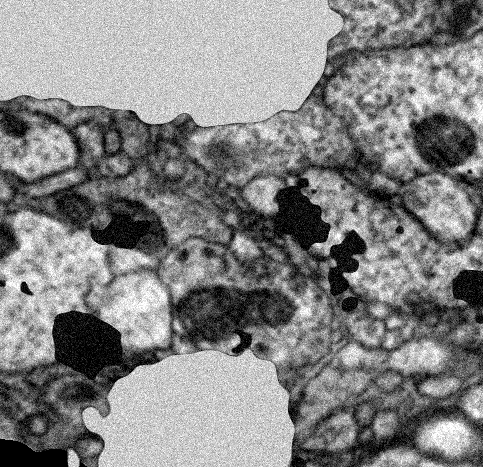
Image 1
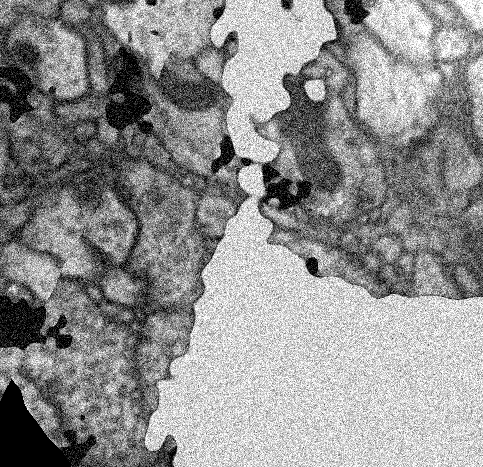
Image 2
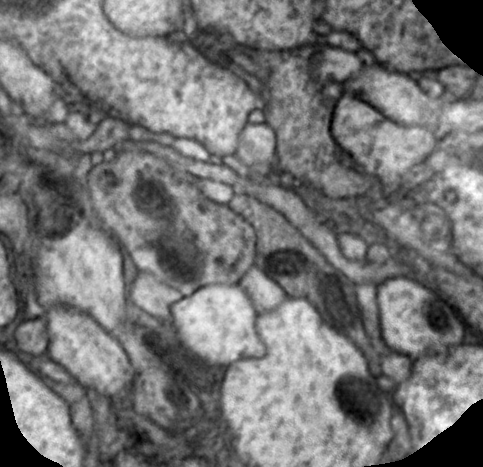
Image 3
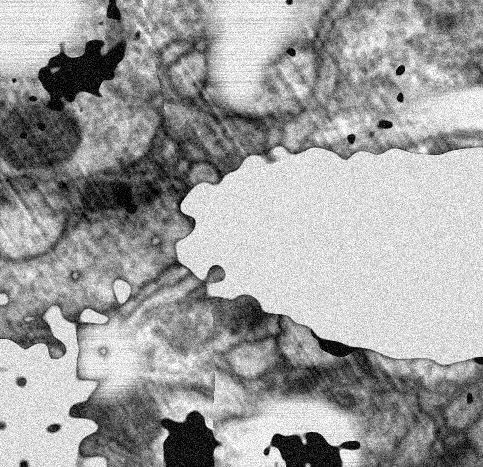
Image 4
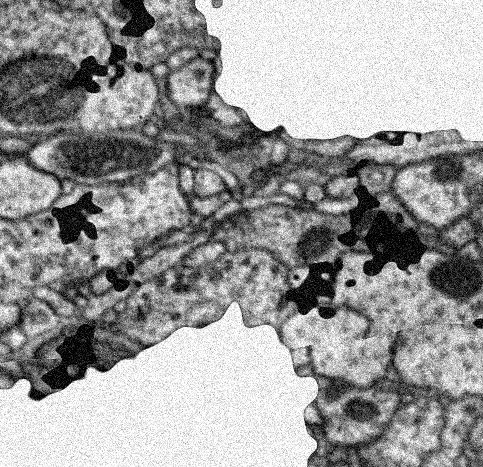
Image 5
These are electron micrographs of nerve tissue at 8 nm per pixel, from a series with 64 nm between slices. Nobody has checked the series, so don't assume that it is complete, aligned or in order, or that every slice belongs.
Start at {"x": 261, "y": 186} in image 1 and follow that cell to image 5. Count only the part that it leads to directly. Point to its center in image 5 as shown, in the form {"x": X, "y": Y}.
{"x": 207, "y": 184}

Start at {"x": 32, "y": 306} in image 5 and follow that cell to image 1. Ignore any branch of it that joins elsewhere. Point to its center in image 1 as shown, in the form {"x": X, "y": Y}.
{"x": 391, "y": 339}

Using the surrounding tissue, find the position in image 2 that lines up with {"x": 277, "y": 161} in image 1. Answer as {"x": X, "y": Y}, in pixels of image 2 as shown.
{"x": 192, "y": 241}

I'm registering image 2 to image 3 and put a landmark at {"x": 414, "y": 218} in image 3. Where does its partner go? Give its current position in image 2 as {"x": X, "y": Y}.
{"x": 46, "y": 160}

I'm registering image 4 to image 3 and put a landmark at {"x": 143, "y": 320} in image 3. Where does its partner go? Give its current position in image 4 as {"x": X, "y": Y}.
{"x": 270, "y": 381}

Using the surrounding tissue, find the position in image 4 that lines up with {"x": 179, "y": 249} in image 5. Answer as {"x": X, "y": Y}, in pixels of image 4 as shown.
{"x": 184, "y": 284}

